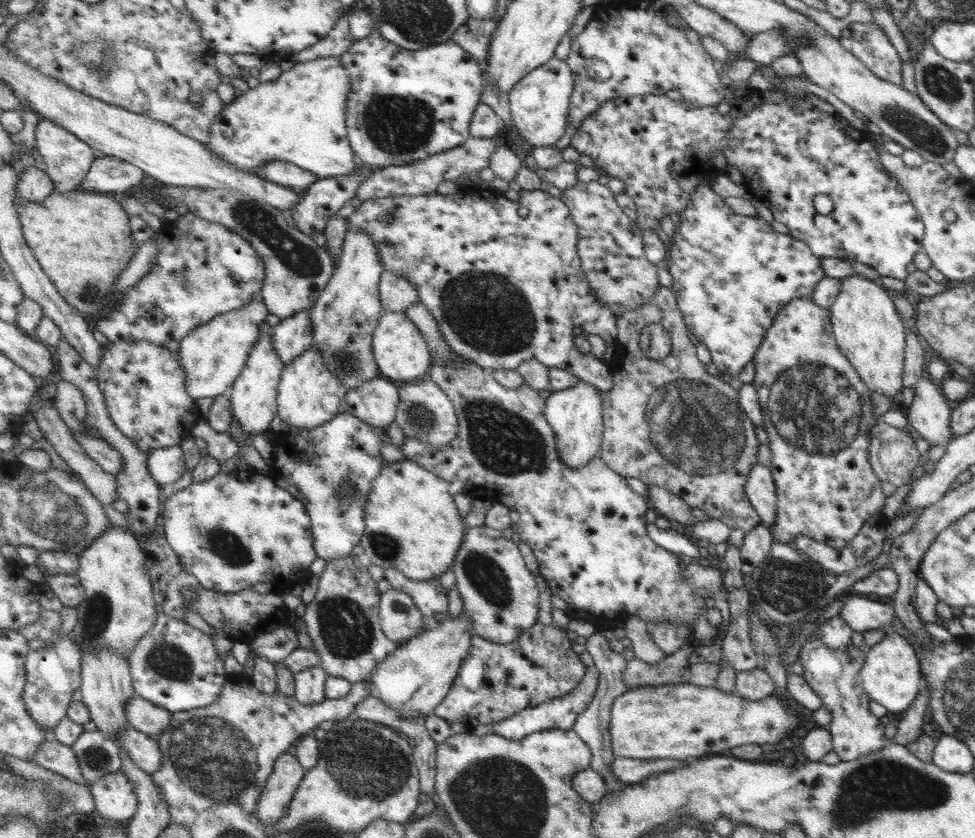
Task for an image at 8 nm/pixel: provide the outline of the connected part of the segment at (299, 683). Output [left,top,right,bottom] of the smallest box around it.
[294,665,328,704]

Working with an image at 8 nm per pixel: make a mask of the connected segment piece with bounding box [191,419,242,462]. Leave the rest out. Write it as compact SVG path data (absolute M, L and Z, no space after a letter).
M205 419L193 427L191 435L206 441L208 454L214 456L219 462L234 458L242 450L242 446L237 444L235 436L231 437L229 431L217 432Z

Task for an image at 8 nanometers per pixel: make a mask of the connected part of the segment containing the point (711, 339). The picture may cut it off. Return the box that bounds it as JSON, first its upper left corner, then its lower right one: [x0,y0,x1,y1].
[664,177,824,378]

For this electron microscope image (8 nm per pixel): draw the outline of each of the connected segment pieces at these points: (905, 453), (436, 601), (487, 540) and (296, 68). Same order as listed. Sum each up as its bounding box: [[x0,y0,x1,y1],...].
[[868,419,920,487],[383,568,449,628],[451,524,542,644],[207,56,362,179]]

